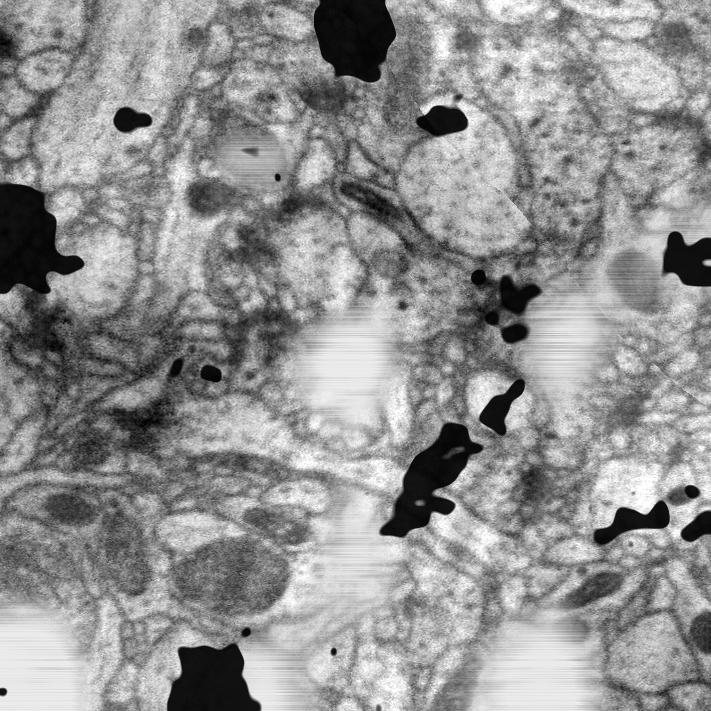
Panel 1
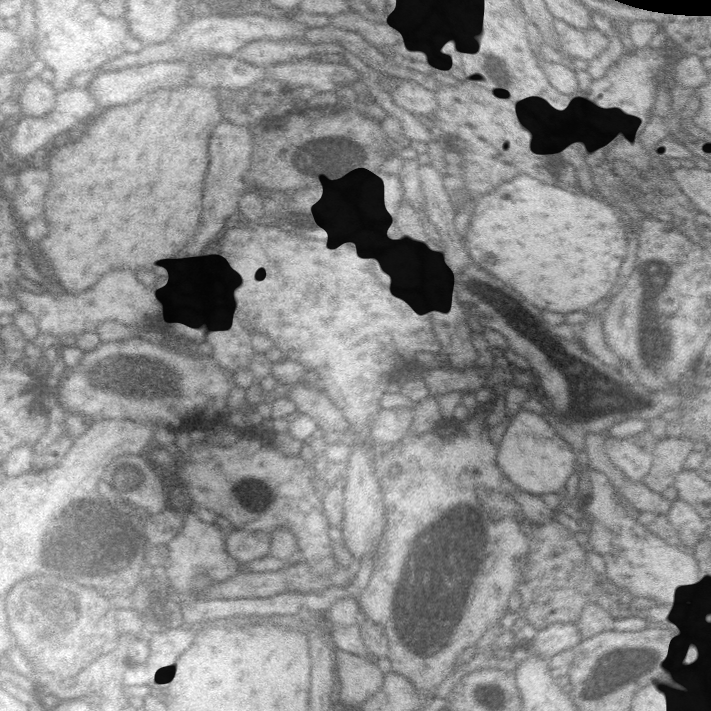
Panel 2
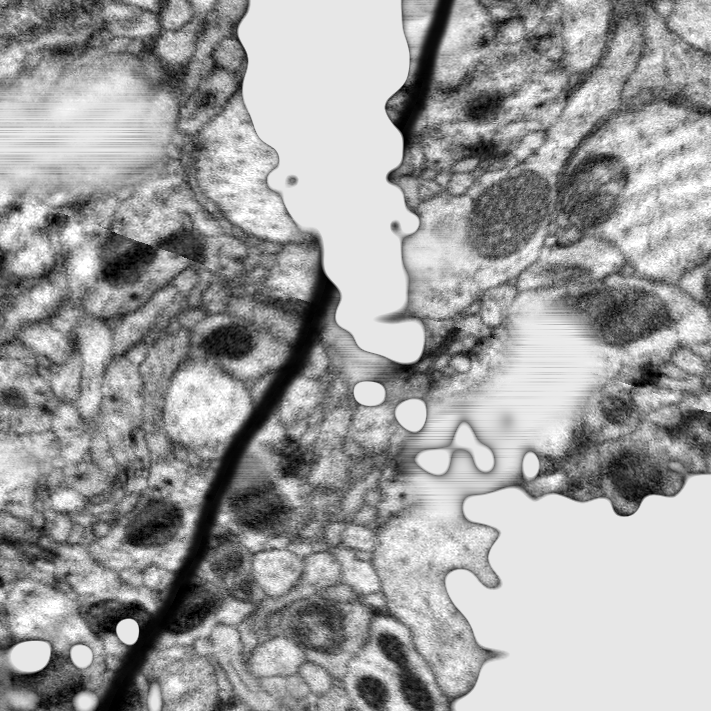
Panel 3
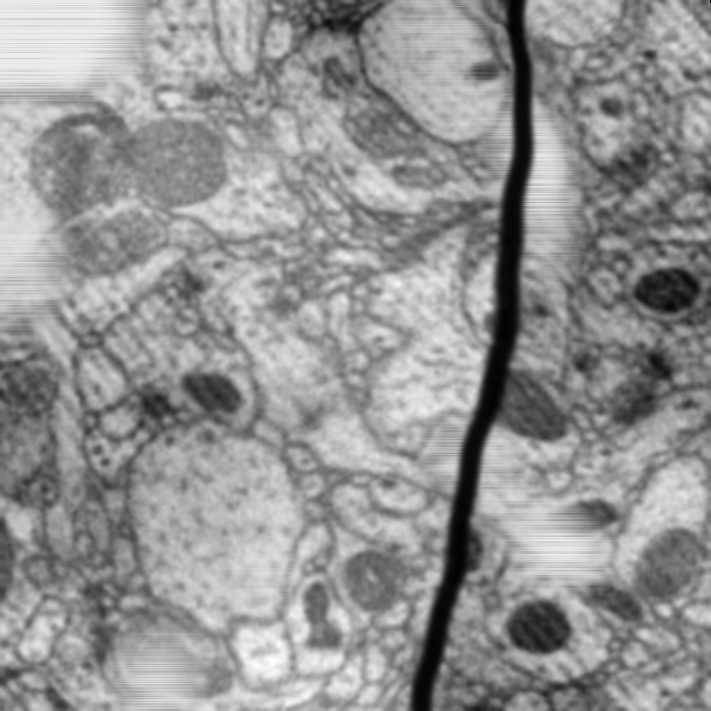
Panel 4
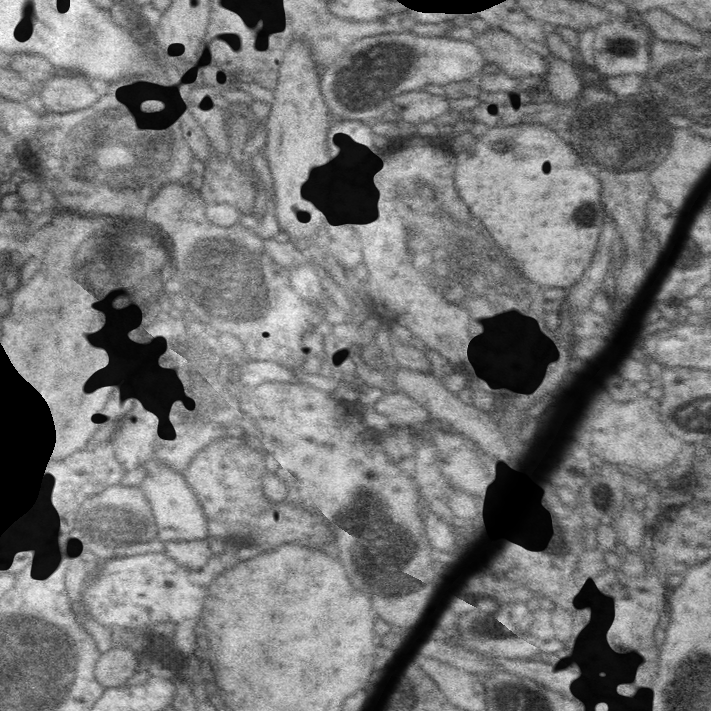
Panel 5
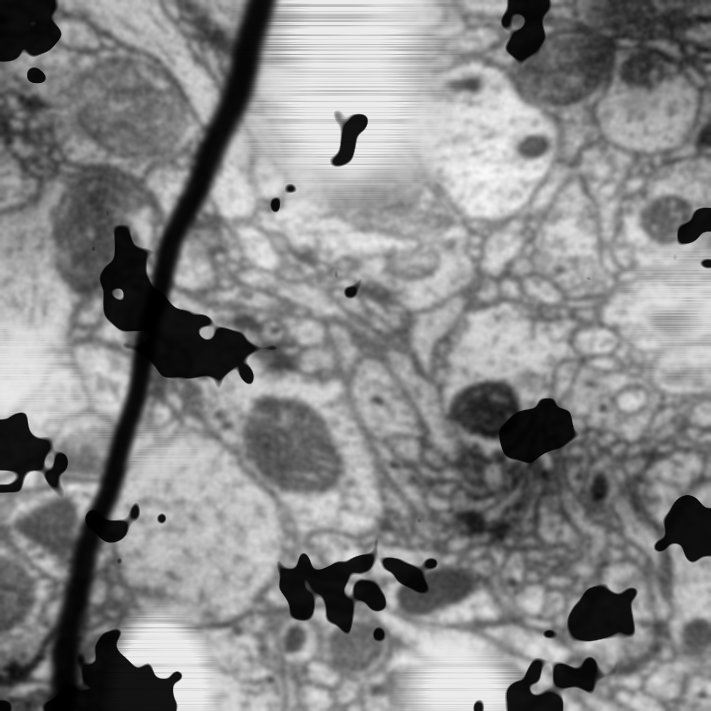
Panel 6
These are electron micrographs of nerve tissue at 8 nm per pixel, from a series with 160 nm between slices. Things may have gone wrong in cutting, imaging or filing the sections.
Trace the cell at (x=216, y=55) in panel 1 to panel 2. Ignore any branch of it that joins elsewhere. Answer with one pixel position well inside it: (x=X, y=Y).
(x=263, y=54)

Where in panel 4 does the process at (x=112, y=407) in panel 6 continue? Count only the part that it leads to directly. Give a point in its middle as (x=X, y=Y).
(x=102, y=383)

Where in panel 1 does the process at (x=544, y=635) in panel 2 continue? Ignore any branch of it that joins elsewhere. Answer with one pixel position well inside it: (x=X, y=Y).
(x=578, y=551)

